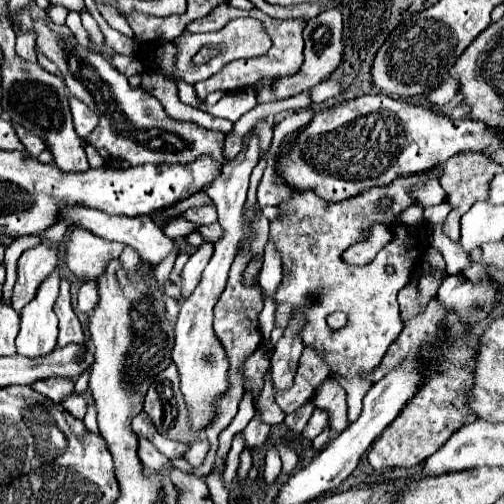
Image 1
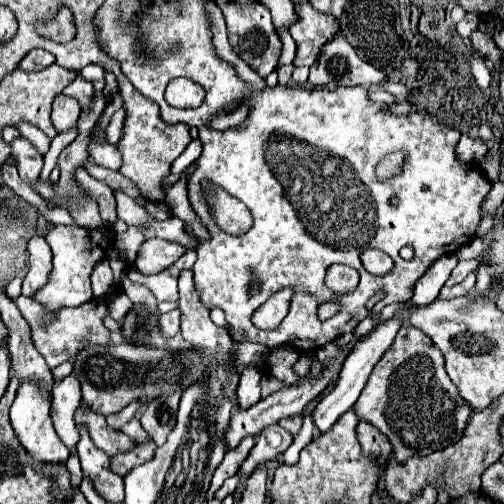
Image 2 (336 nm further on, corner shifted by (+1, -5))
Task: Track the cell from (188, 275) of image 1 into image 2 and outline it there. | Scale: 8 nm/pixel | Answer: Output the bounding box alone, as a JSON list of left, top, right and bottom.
[159,310,179,338]

